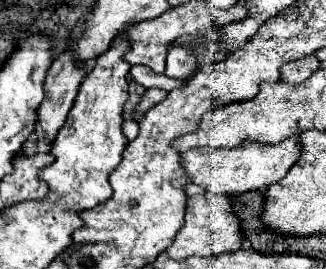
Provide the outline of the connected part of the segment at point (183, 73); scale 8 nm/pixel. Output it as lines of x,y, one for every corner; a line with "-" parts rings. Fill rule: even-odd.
174,45
170,57
166,61
166,77
174,79
188,79
196,69
196,57
192,57
192,49
188,45

